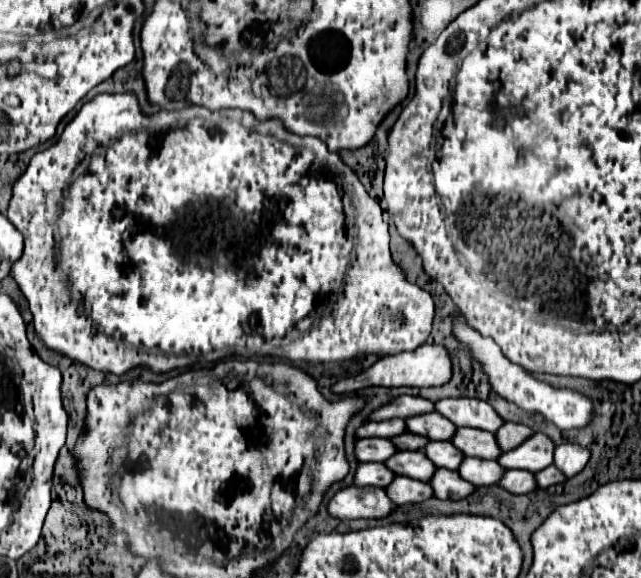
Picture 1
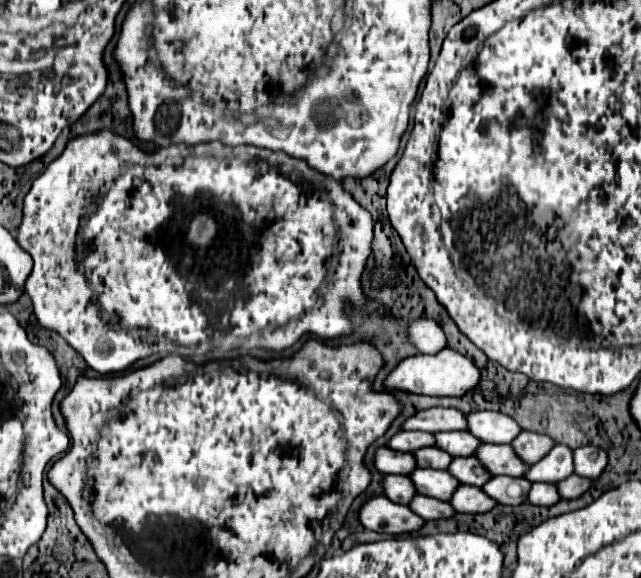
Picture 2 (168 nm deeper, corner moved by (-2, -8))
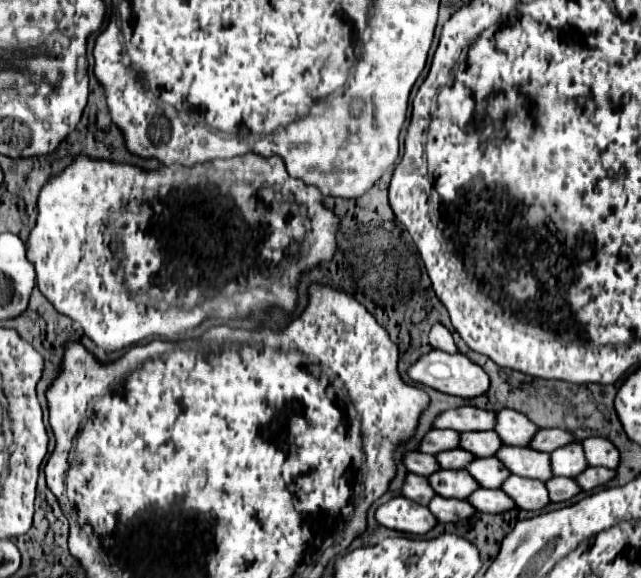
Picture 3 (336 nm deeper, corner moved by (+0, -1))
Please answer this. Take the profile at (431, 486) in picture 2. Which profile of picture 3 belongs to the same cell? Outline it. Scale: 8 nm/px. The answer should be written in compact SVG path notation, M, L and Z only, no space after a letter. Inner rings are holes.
M439 469L439 471L431 473L427 479L437 495L453 497L453 499L465 499L465 495L473 493L473 489L479 487L477 481L473 481L473 477L469 477L469 473L465 473L465 469L461 469L461 471Z

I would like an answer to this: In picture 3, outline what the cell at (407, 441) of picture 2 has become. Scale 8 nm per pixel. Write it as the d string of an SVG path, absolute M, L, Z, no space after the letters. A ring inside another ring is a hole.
M431 429L421 439L419 451L435 455L435 453L445 451L445 449L455 449L457 447L457 437L459 437L459 433L453 431L453 429Z

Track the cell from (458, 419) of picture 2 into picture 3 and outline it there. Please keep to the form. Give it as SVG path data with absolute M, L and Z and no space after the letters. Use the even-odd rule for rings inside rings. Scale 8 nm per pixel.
M457 407L439 413L433 419L435 429L455 429L463 431L489 431L493 429L493 411L479 407Z

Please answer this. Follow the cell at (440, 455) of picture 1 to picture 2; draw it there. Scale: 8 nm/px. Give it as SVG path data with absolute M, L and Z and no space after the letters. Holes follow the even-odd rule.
M475 456L455 458L449 466L449 472L461 484L469 484L469 486L477 486L477 488L481 488L491 478L491 472L487 472L487 468L483 468L483 464L479 464L479 460L475 460Z

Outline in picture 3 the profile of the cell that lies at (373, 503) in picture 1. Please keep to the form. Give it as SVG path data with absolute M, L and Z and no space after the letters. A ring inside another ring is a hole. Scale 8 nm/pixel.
M395 497L377 507L375 519L383 527L411 535L423 535L437 523L437 519L433 517L433 513L429 513L427 507L417 505L405 497Z

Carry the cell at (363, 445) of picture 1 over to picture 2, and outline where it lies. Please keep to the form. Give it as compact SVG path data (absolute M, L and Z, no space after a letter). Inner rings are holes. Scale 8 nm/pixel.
M379 448L375 454L375 468L383 474L405 474L409 476L417 464L415 456L405 454L405 452L395 452L391 448Z

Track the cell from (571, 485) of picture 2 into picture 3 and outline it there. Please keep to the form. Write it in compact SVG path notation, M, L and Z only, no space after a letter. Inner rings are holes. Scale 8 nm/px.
M587 467L583 473L577 475L577 485L583 489L583 491L591 491L595 487L601 487L605 485L609 479L613 477L613 471L609 469L603 469L603 467Z

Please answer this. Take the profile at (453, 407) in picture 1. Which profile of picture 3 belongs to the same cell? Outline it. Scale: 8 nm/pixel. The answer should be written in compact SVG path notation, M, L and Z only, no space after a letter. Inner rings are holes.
M499 409L495 411L495 433L501 437L505 445L529 445L529 437L539 427L533 425L523 413L513 409Z

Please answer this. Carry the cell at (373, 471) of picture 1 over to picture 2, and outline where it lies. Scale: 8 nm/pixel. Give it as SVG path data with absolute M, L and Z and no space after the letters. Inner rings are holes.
M389 474L389 476L385 476L383 484L385 484L385 496L389 500L397 502L397 504L409 504L411 496L417 494L415 484L413 484L413 480L409 476L393 476L393 474Z

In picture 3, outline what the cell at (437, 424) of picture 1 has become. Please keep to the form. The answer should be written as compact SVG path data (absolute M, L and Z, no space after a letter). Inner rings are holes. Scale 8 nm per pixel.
M465 431L459 437L459 447L475 457L489 457L497 451L501 439L493 431Z

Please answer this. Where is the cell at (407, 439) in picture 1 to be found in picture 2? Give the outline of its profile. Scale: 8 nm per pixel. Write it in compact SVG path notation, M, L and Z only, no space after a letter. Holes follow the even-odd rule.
M421 448L413 452L413 456L417 458L419 468L435 468L435 470L447 470L453 460L453 456L443 452L441 448Z

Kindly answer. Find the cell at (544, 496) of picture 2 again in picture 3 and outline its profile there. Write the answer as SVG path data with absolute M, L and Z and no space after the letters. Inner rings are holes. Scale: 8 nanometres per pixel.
M551 477L549 481L545 481L545 487L549 491L551 501L569 501L573 495L581 491L575 479L567 479L567 477Z

